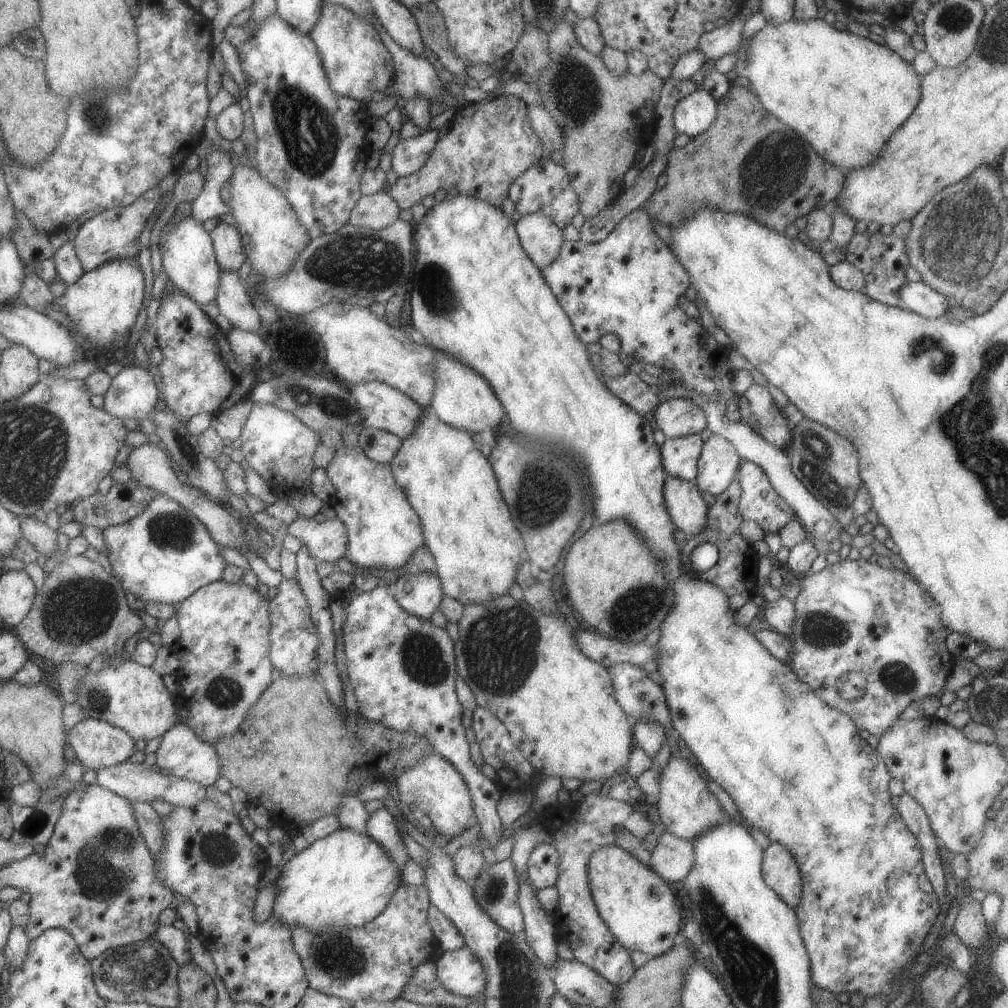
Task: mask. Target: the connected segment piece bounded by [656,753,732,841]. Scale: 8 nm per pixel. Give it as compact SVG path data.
M680 753L670 756L667 766L659 769L659 798L656 808L665 831L688 841L709 828L732 821L713 794L707 790L706 782L699 776L693 762L685 760Z

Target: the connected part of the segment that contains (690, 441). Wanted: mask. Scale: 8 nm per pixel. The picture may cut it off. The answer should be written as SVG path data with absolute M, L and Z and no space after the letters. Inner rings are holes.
M699 434L665 438L660 447L660 456L666 474L681 480L695 480L702 442Z

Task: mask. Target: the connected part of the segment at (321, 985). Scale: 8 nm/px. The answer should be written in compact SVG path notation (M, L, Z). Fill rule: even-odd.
M400 884L387 906L365 926L325 926L319 934L295 926L291 940L301 959L308 986L323 994L358 1001L385 1002L397 998L419 964L429 961L438 947L427 922L430 906L423 885Z

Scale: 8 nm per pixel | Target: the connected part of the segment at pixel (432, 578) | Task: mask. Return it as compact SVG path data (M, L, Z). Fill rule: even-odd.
M431 572L399 575L391 591L401 610L423 620L429 620L443 600L439 577Z

